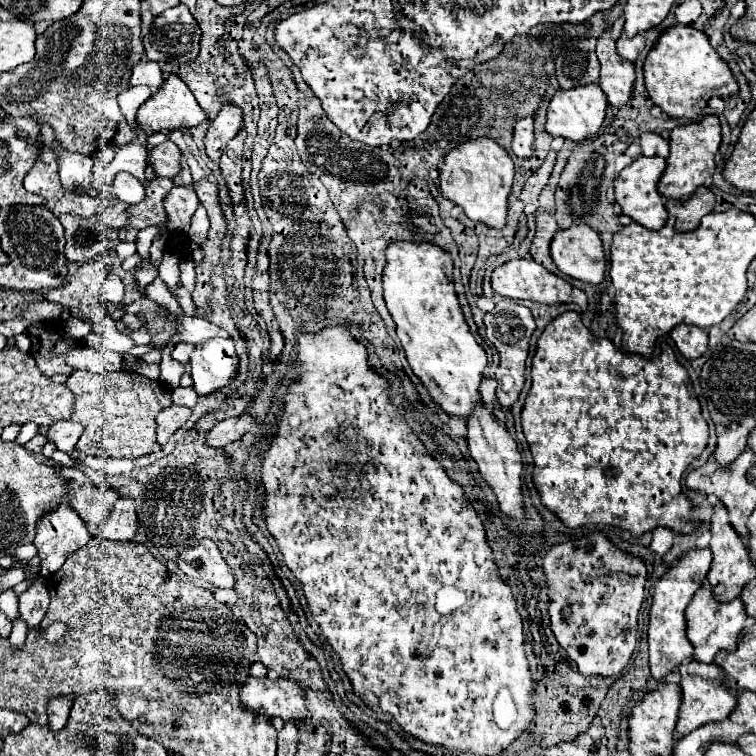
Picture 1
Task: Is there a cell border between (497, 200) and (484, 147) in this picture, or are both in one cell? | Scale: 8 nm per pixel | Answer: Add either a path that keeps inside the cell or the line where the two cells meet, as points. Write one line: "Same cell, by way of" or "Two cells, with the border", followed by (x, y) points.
Same cell, by way of (491, 174)

